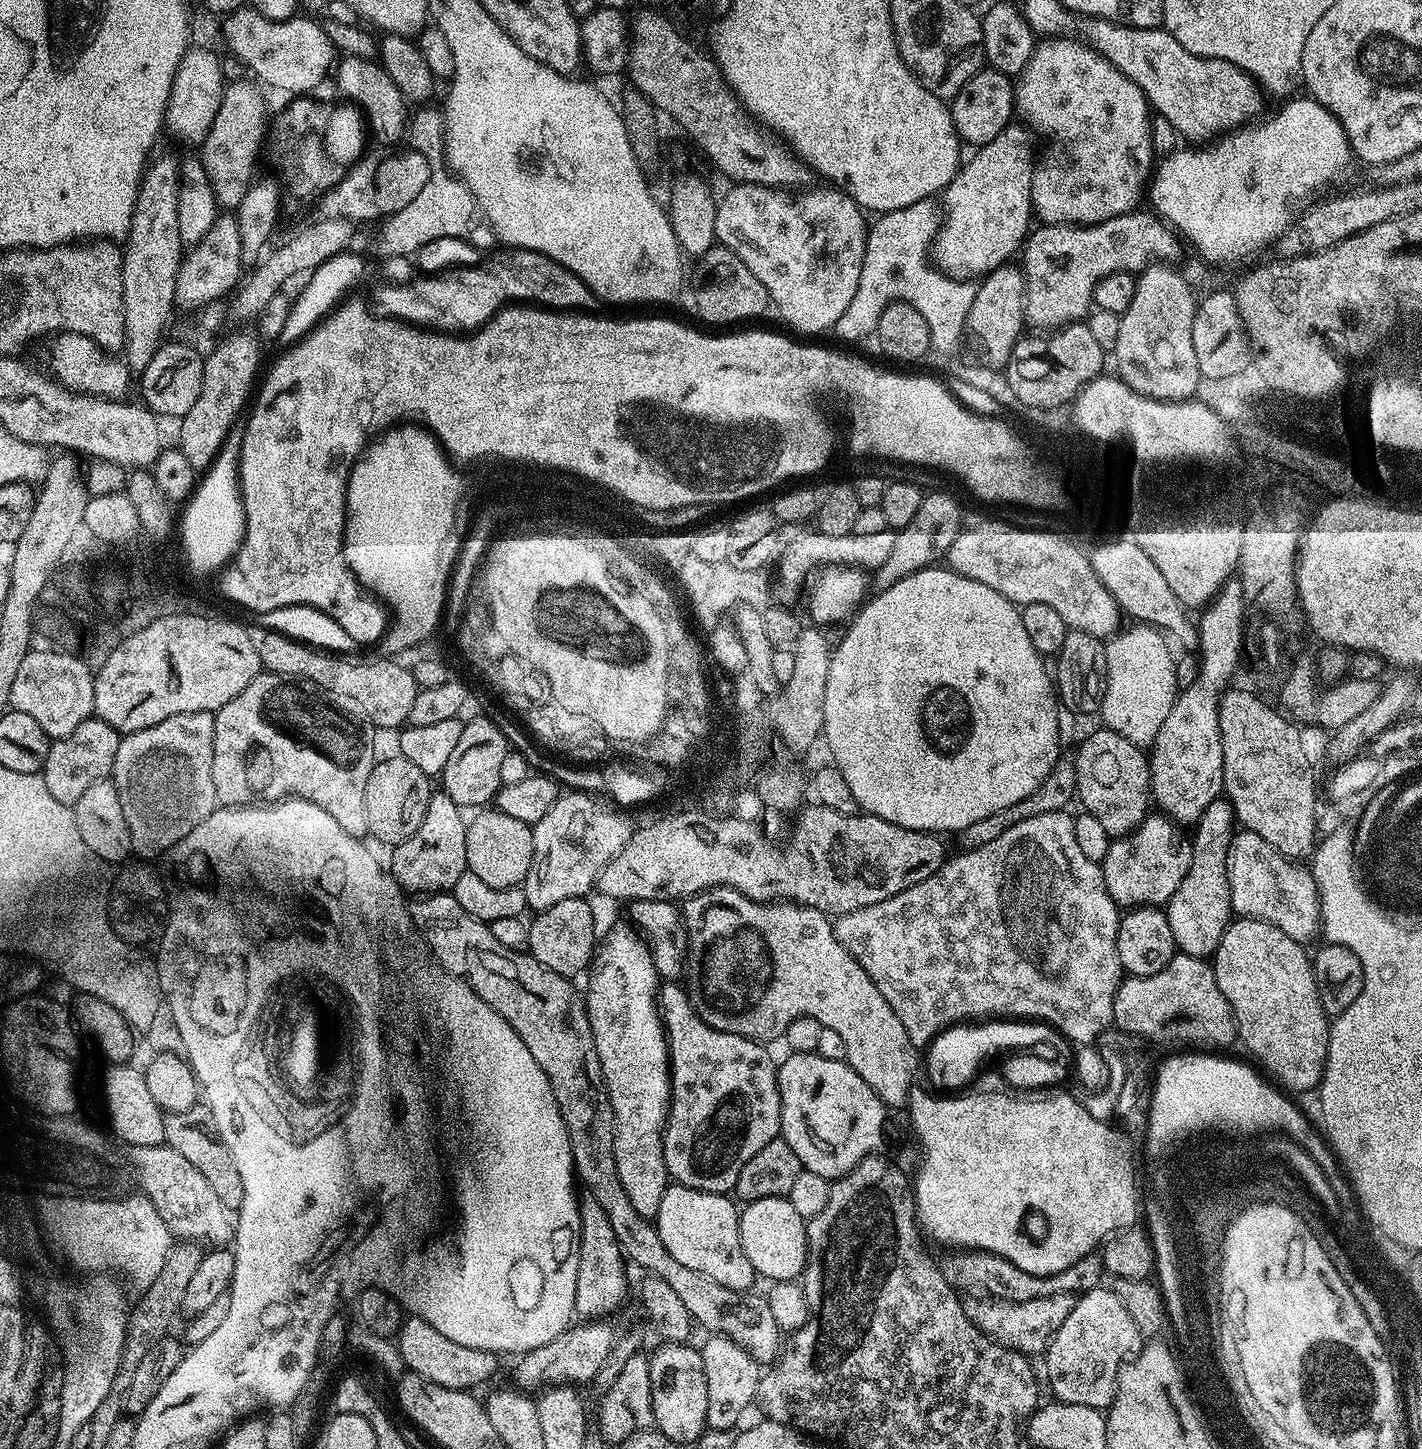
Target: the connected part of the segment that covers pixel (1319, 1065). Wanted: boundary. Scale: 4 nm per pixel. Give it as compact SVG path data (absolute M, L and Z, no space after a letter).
M1236 918L1222 934L1222 942L1214 957L1218 990L1226 994L1226 1002L1230 1002L1232 1007L1239 1043L1244 1043L1260 1059L1259 1067L1289 1093L1308 1092L1311 1088L1313 1091L1319 1085L1328 1053L1330 1017L1322 1010L1312 961L1309 953L1304 953L1304 948L1301 941L1290 938L1290 934L1282 934L1282 930L1278 930L1278 926L1270 926L1270 922Z

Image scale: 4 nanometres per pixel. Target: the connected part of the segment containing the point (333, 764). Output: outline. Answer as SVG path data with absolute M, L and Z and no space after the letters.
M261 670L242 694L234 694L226 706L214 713L214 786L217 797L224 802L244 802L248 792L252 796L264 796L260 798L299 794L315 800L341 822L363 821L366 816L366 782L370 782L370 774L378 759L376 740L372 736L363 736L359 726L351 724L331 703L335 704L317 684L301 680L299 676Z

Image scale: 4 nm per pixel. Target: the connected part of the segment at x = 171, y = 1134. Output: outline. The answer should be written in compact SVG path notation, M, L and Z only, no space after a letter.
M197 1102L186 1114L167 1114L164 1118L164 1143L170 1145L182 1158L187 1158L206 1178L206 1183L214 1189L214 1194L230 1210L238 1210L242 1206L244 1191L242 1178L238 1174L238 1166L234 1166L234 1158L230 1158L230 1150L216 1135L212 1111Z

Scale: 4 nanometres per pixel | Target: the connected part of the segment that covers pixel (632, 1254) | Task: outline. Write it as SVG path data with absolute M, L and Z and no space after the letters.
M447 891L438 892L435 894L428 894L423 897L424 900L420 904L420 912L418 908L418 916L422 921L424 919L423 927L426 929L427 939L430 941L431 951L434 953L435 959L438 961L441 968L445 972L450 972L454 976L461 976L464 981L473 988L478 995L485 1000L485 1002L491 1006L494 1010L498 1010L498 1014L502 1014L510 1026L514 1026L514 1030L518 1035L523 1038L526 1042L526 1046L530 1046L530 1052L534 1054L534 1058L537 1059L539 1064L546 1074L550 1078L552 1083L552 1089L556 1094L556 1101L560 1104L560 1113L562 1114L564 1121L566 1122L566 1128L570 1134L570 1140L572 1142L572 1156L576 1159L576 1173L578 1175L579 1181L584 1184L588 1189L586 1189L587 1195L593 1196L600 1205L602 1210L606 1210L606 1214L610 1214L610 1226L614 1226L614 1234L618 1238L621 1248L624 1249L624 1255L629 1261L632 1260L640 1268L645 1268L643 1271L650 1276L657 1276L661 1280L665 1281L671 1289L679 1295L679 1299L683 1301L683 1305L689 1310L689 1314L692 1316L693 1321L697 1325L700 1324L705 1328L705 1333L708 1334L719 1334L722 1336L728 1336L731 1340L737 1340L743 1348L748 1351L753 1358L756 1359L757 1364L761 1366L768 1366L773 1363L779 1357L782 1351L782 1333L778 1322L774 1322L774 1313L771 1312L770 1306L768 1305L767 1299L763 1295L755 1296L755 1291L749 1290L747 1292L739 1292L738 1290L730 1290L726 1286L720 1285L718 1282L714 1282L714 1278L709 1278L707 1274L701 1274L699 1270L694 1270L691 1266L682 1266L682 1262L678 1262L678 1258L673 1258L670 1255L670 1250L666 1250L666 1246L662 1246L662 1238L658 1238L656 1233L655 1223L649 1217L638 1214L638 1210L634 1210L634 1202L630 1202L629 1196L626 1194L625 1187L622 1186L622 1178L618 1178L618 1162L614 1156L614 1138L616 1137L616 1119L614 1118L614 1110L612 1109L612 1103L608 1097L608 1089L604 1086L604 1075L602 1074L602 1066L600 1065L600 1059L598 1058L598 1050L596 1049L596 1039L592 1033L592 1027L588 1021L588 1009L586 1007L586 1000L583 995L579 996L576 993L576 988L571 979L562 974L558 974L554 970L550 970L546 966L542 966L542 962L538 962L531 956L527 951L515 952L510 950L506 946L502 946L502 942L498 942L498 938L494 938L491 927L485 921L474 918L474 914L468 914L465 907L462 906L462 902L458 902L458 898L454 894L449 894Z

